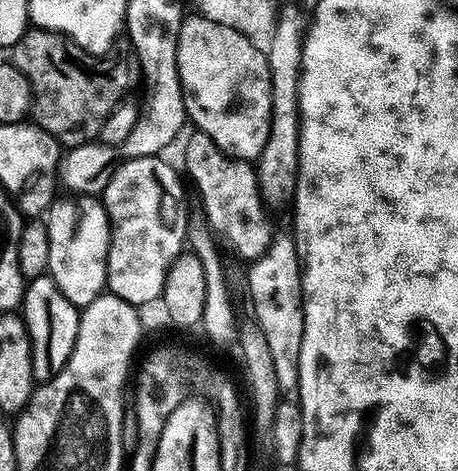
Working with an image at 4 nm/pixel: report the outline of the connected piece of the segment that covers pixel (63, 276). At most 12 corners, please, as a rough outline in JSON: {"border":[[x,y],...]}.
{"border":[[96,197],[46,212],[47,274],[77,309],[105,290],[112,226]]}

